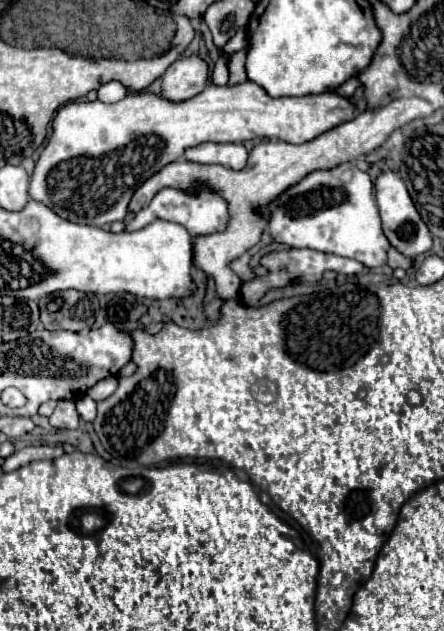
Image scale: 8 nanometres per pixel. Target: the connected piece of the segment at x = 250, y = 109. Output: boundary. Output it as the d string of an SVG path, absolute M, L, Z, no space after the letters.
M244 81L238 85L218 87L210 83L202 93L190 97L188 101L168 101L156 93L128 93L116 103L102 101L72 101L66 103L52 121L52 133L48 145L42 149L34 173L32 173L32 193L34 201L48 205L56 215L84 225L102 227L106 223L122 221L126 217L132 191L136 191L152 173L158 173L164 165L184 157L184 151L192 145L204 141L212 143L240 143L246 139L280 139L286 143L306 143L320 133L350 121L356 115L348 99L336 93L304 95L304 97L276 97L272 99L260 85Z

